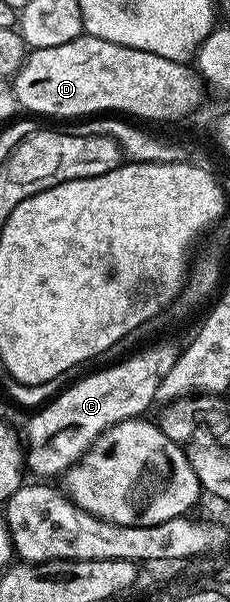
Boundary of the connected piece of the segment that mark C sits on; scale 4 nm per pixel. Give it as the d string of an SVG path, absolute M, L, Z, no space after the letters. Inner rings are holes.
M168 339L149 344L139 351L133 352L125 361L112 365L109 369L100 369L81 381L73 380L71 384L60 390L43 407L37 408L28 421L28 437L26 433L26 465L37 473L40 479L56 479L70 468L80 456L96 442L114 423L120 423L131 417L144 417L152 401L157 400L156 392L162 387L162 379L170 375L170 367L174 367L178 356L177 346L172 346Z

